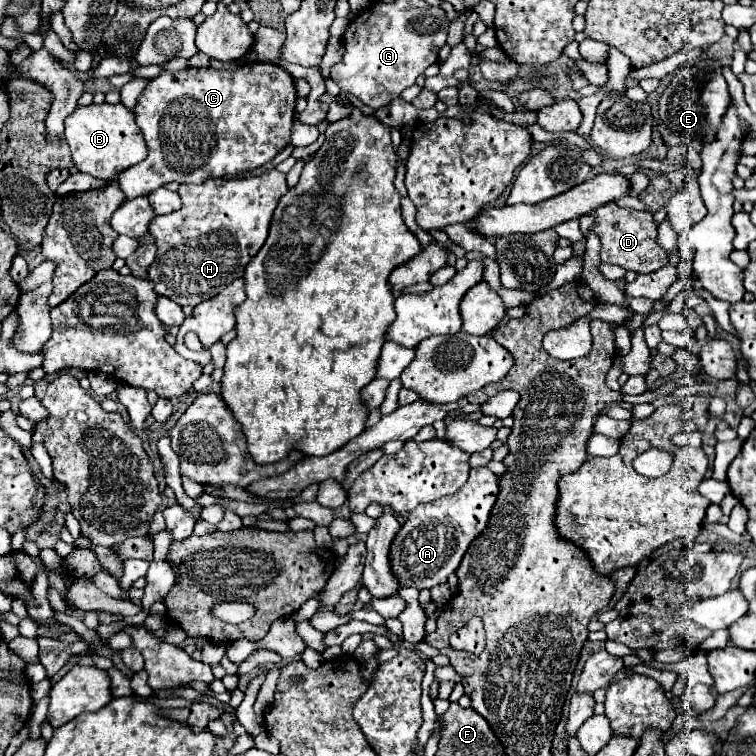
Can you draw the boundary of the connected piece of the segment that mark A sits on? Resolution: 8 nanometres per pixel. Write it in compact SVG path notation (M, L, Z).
M471 468L469 480L451 496L443 496L441 500L435 502L427 502L417 506L405 520L405 524L401 526L401 530L397 532L393 544L391 544L391 568L393 574L397 576L401 586L415 586L419 590L423 588L433 588L437 584L447 582L449 574L453 574L467 550L467 546L481 534L481 530L487 526L491 508L497 500L499 494L499 480L497 476L489 470L489 468Z

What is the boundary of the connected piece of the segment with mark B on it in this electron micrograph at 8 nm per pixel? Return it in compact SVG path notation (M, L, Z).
M89 104L79 106L65 118L65 138L71 148L75 168L101 180L111 180L119 172L147 158L147 146L133 110L123 104Z

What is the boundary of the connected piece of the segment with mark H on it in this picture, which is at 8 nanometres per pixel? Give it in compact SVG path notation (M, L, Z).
M269 170L261 176L247 176L247 178L231 178L231 180L215 178L199 186L181 184L179 196L183 200L183 208L173 214L155 216L151 224L151 234L157 240L157 256L149 268L149 280L155 284L155 292L159 296L171 298L181 306L199 304L201 300L207 300L217 292L221 292L233 280L241 278L245 266L265 244L273 210L277 208L285 192L287 192L285 174L277 170Z

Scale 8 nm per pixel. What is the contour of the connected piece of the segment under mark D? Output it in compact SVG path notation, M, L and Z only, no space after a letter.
M605 204L595 210L593 232L601 240L601 260L617 264L623 270L633 270L637 274L649 274L667 264L669 254L657 244L657 224L651 212L637 212L631 208L621 208L617 204Z

